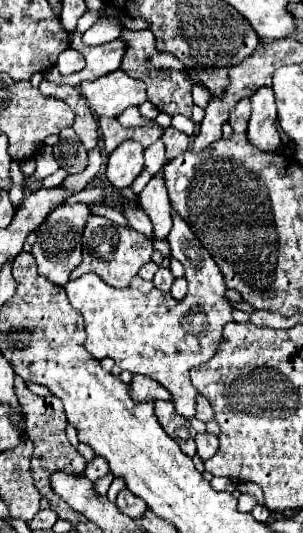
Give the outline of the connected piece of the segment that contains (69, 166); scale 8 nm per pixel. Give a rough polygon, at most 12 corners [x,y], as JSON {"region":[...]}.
{"region":[[71,128],[53,144],[55,160],[69,174],[87,168],[87,150]]}

